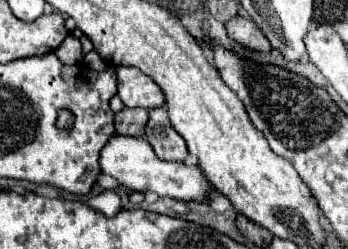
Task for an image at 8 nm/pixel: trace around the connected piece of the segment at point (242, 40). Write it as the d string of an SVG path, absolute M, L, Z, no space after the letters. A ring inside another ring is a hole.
M238 16L226 24L226 30L228 30L228 36L242 48L250 48L250 50L264 52L264 54L268 54L272 50L266 36L258 30L258 26L250 18Z

